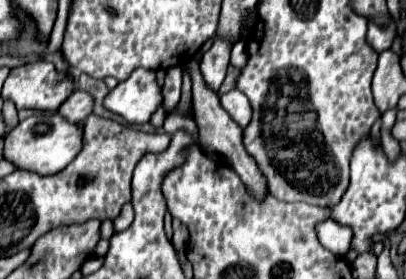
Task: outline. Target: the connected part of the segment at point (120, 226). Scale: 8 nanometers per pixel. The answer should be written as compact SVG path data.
M127 203L127 205L121 209L119 217L113 221L113 223L115 223L115 231L123 231L123 229L127 229L127 227L131 225L131 221L133 221L133 205Z

